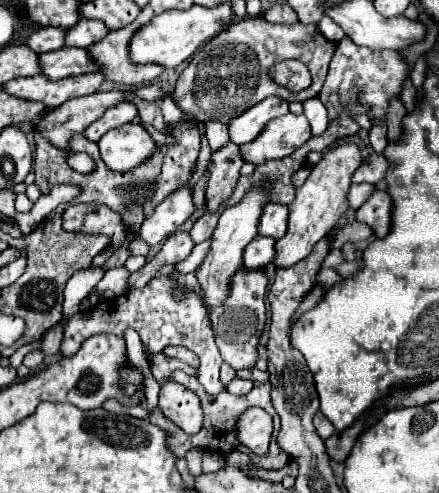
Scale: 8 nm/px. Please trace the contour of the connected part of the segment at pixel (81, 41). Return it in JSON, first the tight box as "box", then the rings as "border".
{"box":[66,19,108,47],"border":[[[80,19],[80,23],[76,23],[76,27],[68,29],[66,35],[66,45],[70,47],[90,47],[92,43],[98,43],[100,39],[104,39],[104,35],[108,35],[108,27],[96,19]]]}

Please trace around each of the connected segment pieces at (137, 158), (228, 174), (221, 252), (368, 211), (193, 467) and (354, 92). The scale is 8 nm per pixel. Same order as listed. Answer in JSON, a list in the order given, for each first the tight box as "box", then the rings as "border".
[{"box":[98,123,156,171],"border":[[[140,123],[110,129],[98,141],[100,157],[112,171],[130,171],[156,153],[156,143]]]},{"box":[206,143,244,211],"border":[[[228,143],[220,151],[212,153],[210,165],[208,165],[210,179],[208,179],[208,187],[206,187],[208,211],[216,211],[216,207],[220,207],[220,203],[224,199],[228,199],[228,195],[236,187],[242,165],[244,163],[240,159],[238,145],[234,145],[234,143]]]},{"box":[194,189,266,307],"border":[[[254,189],[254,191],[250,191],[244,197],[244,201],[240,201],[238,205],[232,205],[232,207],[224,209],[224,213],[220,215],[220,221],[218,221],[214,233],[212,233],[210,251],[204,257],[202,265],[194,271],[196,279],[200,283],[200,289],[204,293],[204,297],[202,297],[204,305],[208,305],[208,307],[220,307],[228,299],[228,293],[230,293],[228,285],[232,283],[232,277],[242,267],[242,251],[258,235],[256,223],[258,223],[258,217],[260,217],[260,211],[262,211],[264,205],[266,205],[264,191]]]},{"box":[356,191,392,239],"border":[[[374,191],[356,211],[356,219],[368,223],[378,239],[386,237],[392,227],[392,197],[386,191]]]},{"box":[185,448,204,477],"border":[[[197,448],[190,450],[185,455],[187,467],[190,473],[196,477],[202,474],[201,463],[202,463],[203,453],[204,453],[204,449]]]},{"box":[320,37,410,125],"border":[[[342,37],[330,61],[330,71],[320,91],[320,101],[328,109],[328,119],[338,119],[340,113],[350,117],[368,115],[374,125],[386,123],[386,111],[394,97],[400,97],[402,83],[410,77],[408,61],[398,51],[372,51],[358,47],[350,37]]]}]

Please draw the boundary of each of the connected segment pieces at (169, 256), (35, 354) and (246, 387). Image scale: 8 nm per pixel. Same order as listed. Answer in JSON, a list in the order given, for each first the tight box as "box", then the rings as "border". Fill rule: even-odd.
[{"box":[130,231,194,289],"border":[[[176,231],[174,235],[170,235],[170,237],[164,241],[160,253],[158,253],[154,259],[150,259],[150,261],[142,267],[142,271],[136,271],[136,273],[130,275],[130,287],[132,287],[132,289],[144,287],[152,277],[158,275],[158,271],[160,271],[164,265],[176,265],[176,263],[180,263],[182,259],[186,259],[186,257],[190,255],[192,247],[194,247],[194,243],[192,243],[190,235],[188,235],[188,231]]]},{"box":[23,351,45,371],"border":[[[33,351],[26,355],[23,364],[32,371],[39,370],[44,365],[45,355],[40,351]]]},{"box":[226,377,252,395],"border":[[[234,377],[234,379],[226,385],[226,389],[228,389],[232,395],[244,395],[244,393],[250,393],[252,381],[244,381],[244,379]]]}]

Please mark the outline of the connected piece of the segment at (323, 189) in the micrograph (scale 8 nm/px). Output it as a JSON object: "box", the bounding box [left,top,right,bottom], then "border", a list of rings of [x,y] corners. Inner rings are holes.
{"box":[272,143,360,269],"border":[[[346,143],[338,145],[324,153],[322,161],[316,163],[306,179],[306,183],[296,191],[296,199],[288,205],[288,231],[282,239],[276,241],[276,257],[272,265],[276,269],[288,269],[296,265],[300,259],[306,259],[312,253],[312,247],[328,233],[334,231],[340,217],[348,209],[348,189],[352,185],[352,175],[360,167],[360,151],[356,145]]]}

